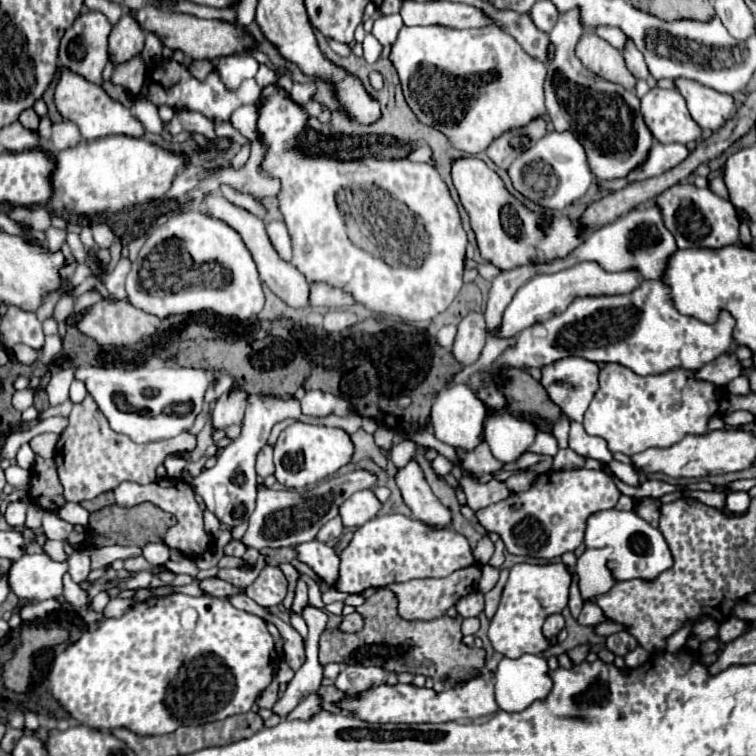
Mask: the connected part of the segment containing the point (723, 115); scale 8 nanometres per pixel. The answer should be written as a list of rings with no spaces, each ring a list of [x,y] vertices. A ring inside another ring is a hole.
[[[676,79],[676,87],[684,95],[692,119],[706,133],[714,133],[724,127],[724,123],[730,121],[738,109],[738,103],[732,95],[714,91],[690,79]]]

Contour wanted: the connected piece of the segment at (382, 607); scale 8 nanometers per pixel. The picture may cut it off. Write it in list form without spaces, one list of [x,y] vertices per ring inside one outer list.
[[[382,589],[378,593],[374,593],[372,597],[366,599],[364,605],[360,605],[356,609],[358,613],[362,613],[364,617],[364,627],[358,633],[342,633],[340,629],[326,629],[322,633],[322,641],[320,641],[320,653],[322,653],[322,665],[328,663],[352,663],[352,665],[380,665],[386,671],[410,671],[414,675],[424,675],[424,677],[432,677],[432,679],[468,679],[472,677],[470,671],[472,669],[480,669],[484,667],[484,649],[476,649],[476,647],[468,647],[462,643],[462,633],[460,633],[460,625],[462,625],[462,617],[450,617],[450,615],[442,615],[438,619],[432,621],[406,621],[398,615],[398,597],[390,591],[390,589]]]

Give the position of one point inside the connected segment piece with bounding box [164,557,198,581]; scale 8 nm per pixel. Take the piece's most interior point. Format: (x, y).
(187, 566)

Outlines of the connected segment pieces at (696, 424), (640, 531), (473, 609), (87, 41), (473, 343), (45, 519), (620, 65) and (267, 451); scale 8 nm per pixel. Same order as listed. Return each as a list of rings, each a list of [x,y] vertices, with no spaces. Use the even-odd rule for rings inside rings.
[[[606,363],[598,373],[598,385],[582,425],[588,435],[604,437],[612,453],[620,451],[624,455],[636,455],[650,447],[670,447],[686,435],[704,435],[708,419],[718,415],[722,399],[718,385],[698,379],[696,371],[688,369],[640,377],[620,363]],[[672,403],[682,403],[682,407],[672,409]]]
[[[606,509],[592,513],[586,521],[584,531],[584,545],[586,547],[610,547],[612,553],[608,557],[608,569],[616,581],[654,581],[662,571],[672,567],[672,553],[668,549],[668,543],[664,541],[662,533],[640,519],[634,511],[618,511],[618,509]]]
[[[470,593],[470,595],[464,595],[462,599],[456,601],[456,611],[462,615],[462,617],[476,617],[482,613],[484,609],[484,597],[482,593]]]
[[[100,11],[82,13],[62,37],[60,63],[68,71],[82,75],[84,79],[88,79],[88,81],[92,81],[96,85],[102,85],[102,69],[104,69],[104,65],[108,61],[108,51],[106,49],[108,49],[110,31],[112,31],[112,25],[110,25],[110,21],[106,19],[104,13],[100,13]]]
[[[470,313],[458,325],[458,333],[452,345],[452,355],[458,363],[470,365],[478,359],[486,341],[486,321],[482,313]]]
[[[54,511],[42,513],[42,527],[44,527],[44,533],[48,539],[58,539],[58,541],[64,541],[70,535],[70,531],[74,529],[70,523],[58,519],[58,515]]]
[[[584,33],[580,37],[576,45],[576,57],[598,77],[624,85],[630,91],[634,89],[636,77],[628,71],[622,53],[616,47],[610,47],[610,43],[600,39],[596,33]]]
[[[262,447],[262,451],[258,453],[258,461],[256,461],[256,473],[260,477],[268,477],[274,473],[274,463],[272,463],[272,447]]]

